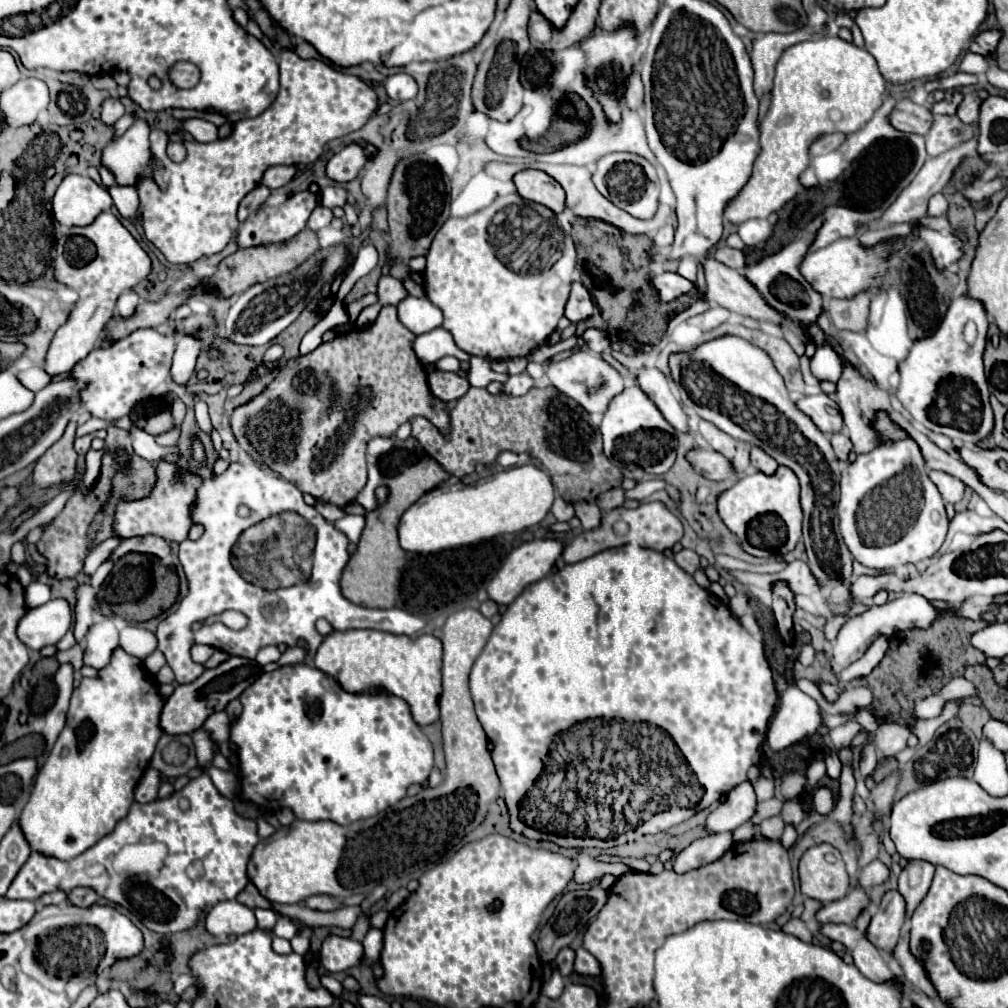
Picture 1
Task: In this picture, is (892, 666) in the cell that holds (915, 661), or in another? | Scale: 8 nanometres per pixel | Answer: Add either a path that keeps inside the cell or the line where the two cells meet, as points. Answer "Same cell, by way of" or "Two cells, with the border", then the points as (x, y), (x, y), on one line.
Same cell, by way of (904, 666)

